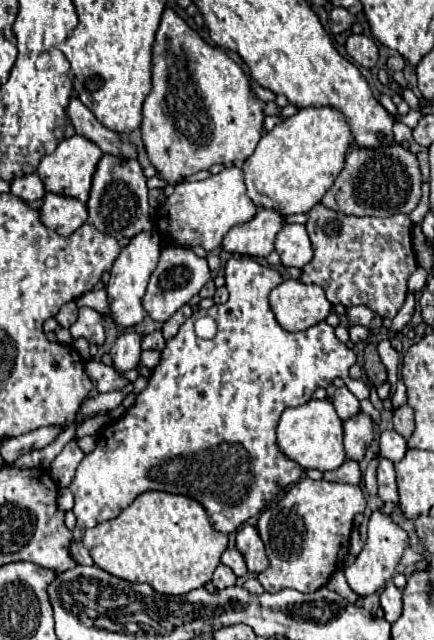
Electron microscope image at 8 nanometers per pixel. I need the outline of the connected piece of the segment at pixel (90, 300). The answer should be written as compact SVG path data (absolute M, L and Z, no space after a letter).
M94 290L90 294L82 294L82 298L76 300L76 306L78 308L88 306L88 308L94 308L102 314L110 314L110 302L108 302L108 296L104 290Z

